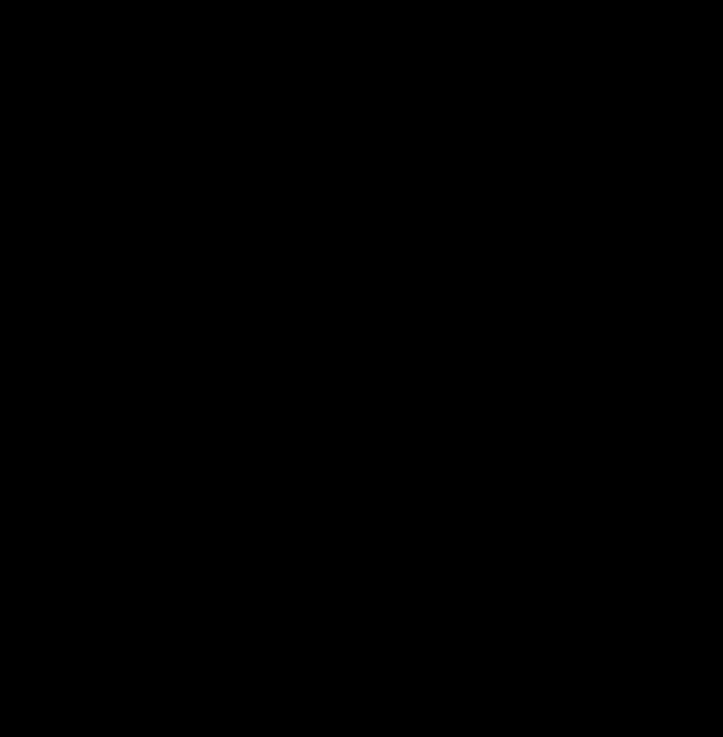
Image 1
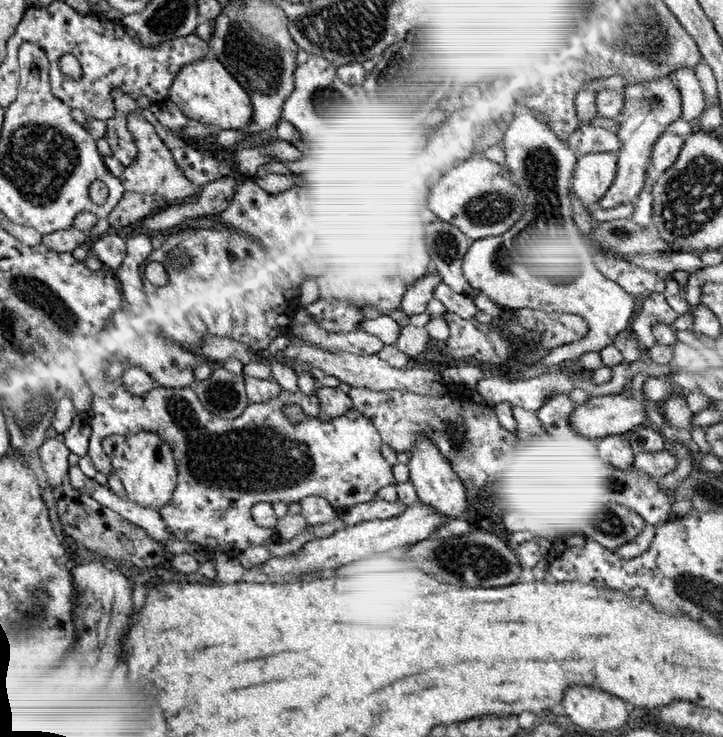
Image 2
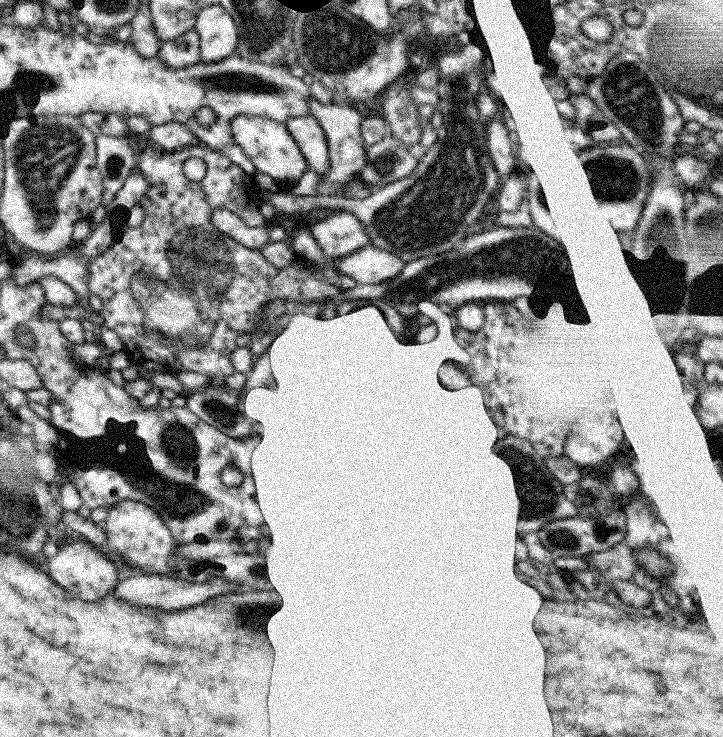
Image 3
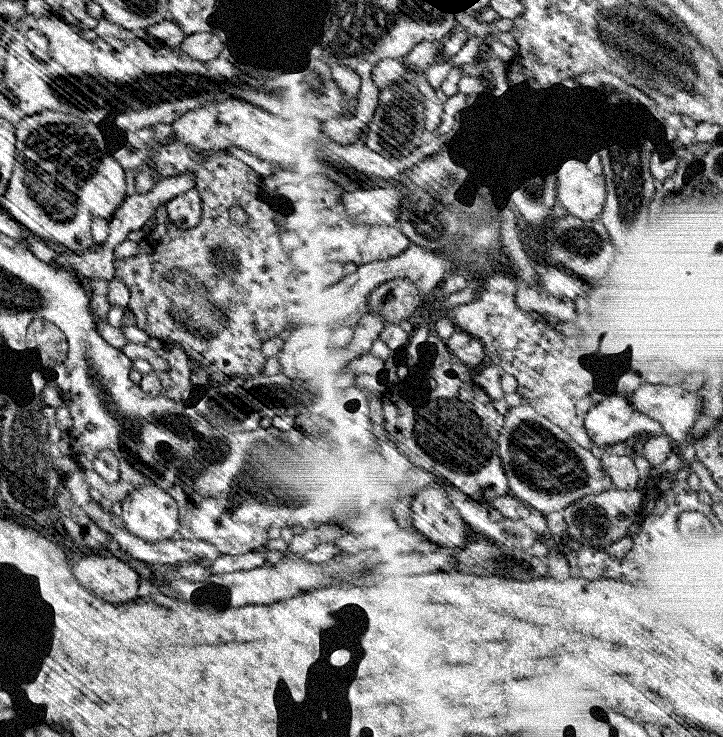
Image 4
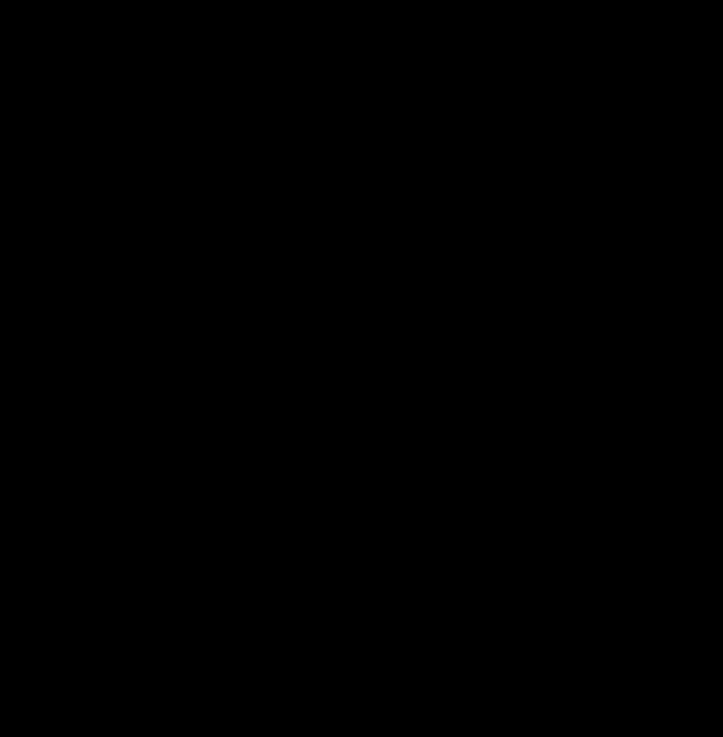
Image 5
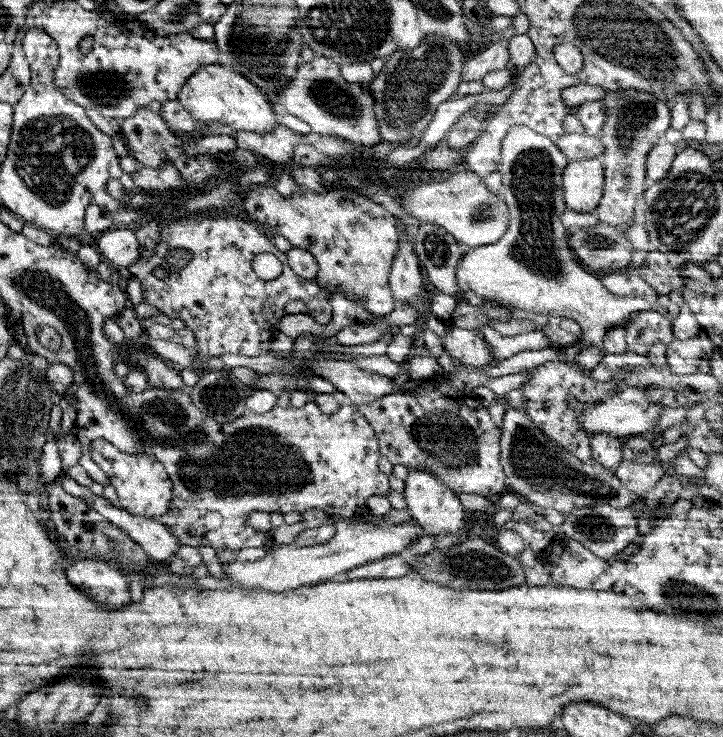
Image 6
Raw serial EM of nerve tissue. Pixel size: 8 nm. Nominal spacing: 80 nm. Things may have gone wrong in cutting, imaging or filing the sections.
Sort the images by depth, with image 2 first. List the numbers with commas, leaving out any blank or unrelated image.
2, 6, 4, 3

